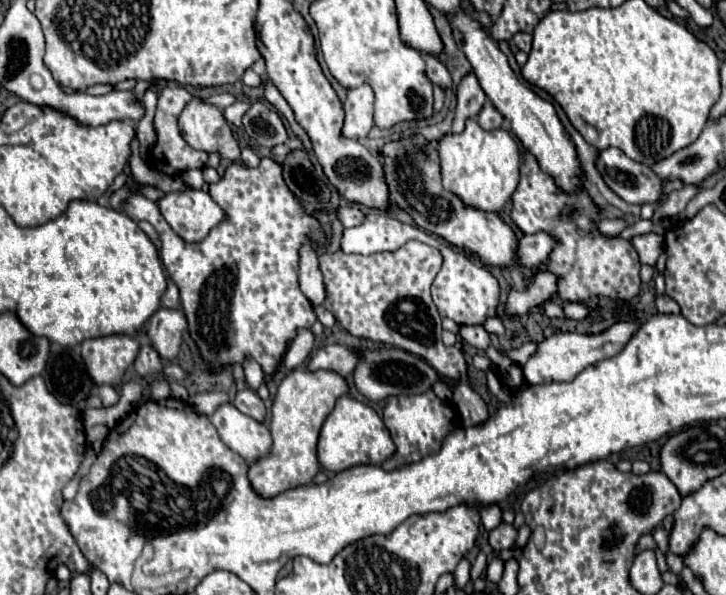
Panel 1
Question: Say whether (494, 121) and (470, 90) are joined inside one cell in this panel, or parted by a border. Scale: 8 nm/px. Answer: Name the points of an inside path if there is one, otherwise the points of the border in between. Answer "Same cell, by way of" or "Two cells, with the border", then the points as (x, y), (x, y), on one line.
Two cells, with the border (477, 118), (478, 113), (480, 113), (480, 111), (482, 110), (482, 107), (485, 105), (485, 102), (488, 101)

